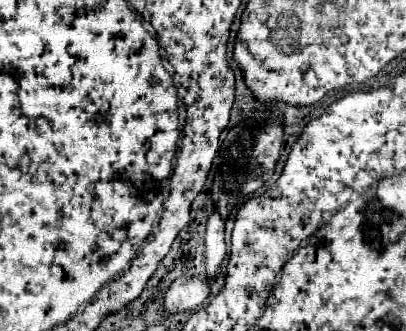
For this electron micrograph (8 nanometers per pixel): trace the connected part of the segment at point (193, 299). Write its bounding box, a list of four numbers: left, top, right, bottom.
[165,276,209,314]

